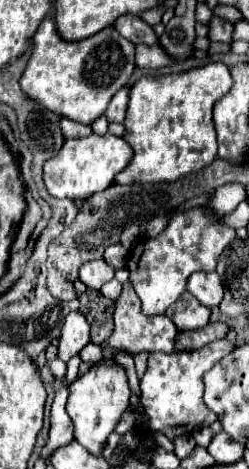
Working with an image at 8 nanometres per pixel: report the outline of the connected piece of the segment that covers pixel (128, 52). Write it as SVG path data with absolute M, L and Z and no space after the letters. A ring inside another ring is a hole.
M46 17L32 39L32 57L20 79L26 97L40 101L46 109L60 117L68 117L90 125L104 115L110 99L120 91L130 75L134 73L134 43L120 37L114 27L102 29L100 33L84 41L64 41L58 35L56 21Z

